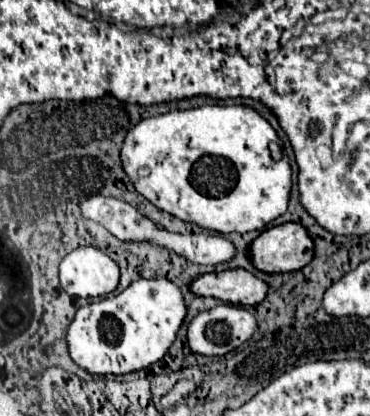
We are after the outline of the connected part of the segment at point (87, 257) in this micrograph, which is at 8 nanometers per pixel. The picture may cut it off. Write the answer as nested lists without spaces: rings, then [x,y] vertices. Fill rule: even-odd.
[[[77,247],[59,265],[61,289],[73,297],[105,297],[119,285],[119,267],[97,247]]]

